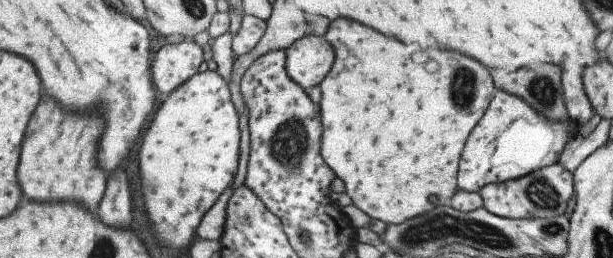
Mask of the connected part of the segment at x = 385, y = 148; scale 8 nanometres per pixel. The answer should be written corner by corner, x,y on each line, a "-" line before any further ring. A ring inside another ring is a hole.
350,19
332,21
322,37
326,39
328,45
334,47
336,59
330,67
330,73
318,84
320,89
318,109
321,121
319,152
322,161
332,170
335,177
338,177
344,184
344,192
350,197
350,201
370,219
376,219
376,221
382,221
386,224
402,223
407,219
422,215
436,206
450,206
450,197
458,189
456,187
456,171
466,137
472,131
472,127
476,125
476,121
482,117
482,113
486,111
486,107
488,107
488,103
494,95
494,83
492,83
490,75
486,73
486,69
478,61
474,61
466,55
460,55
456,51
428,49
428,51
420,53
420,47
398,43
398,39
384,37
378,31
368,29
368,27
364,27
356,21
350,21

